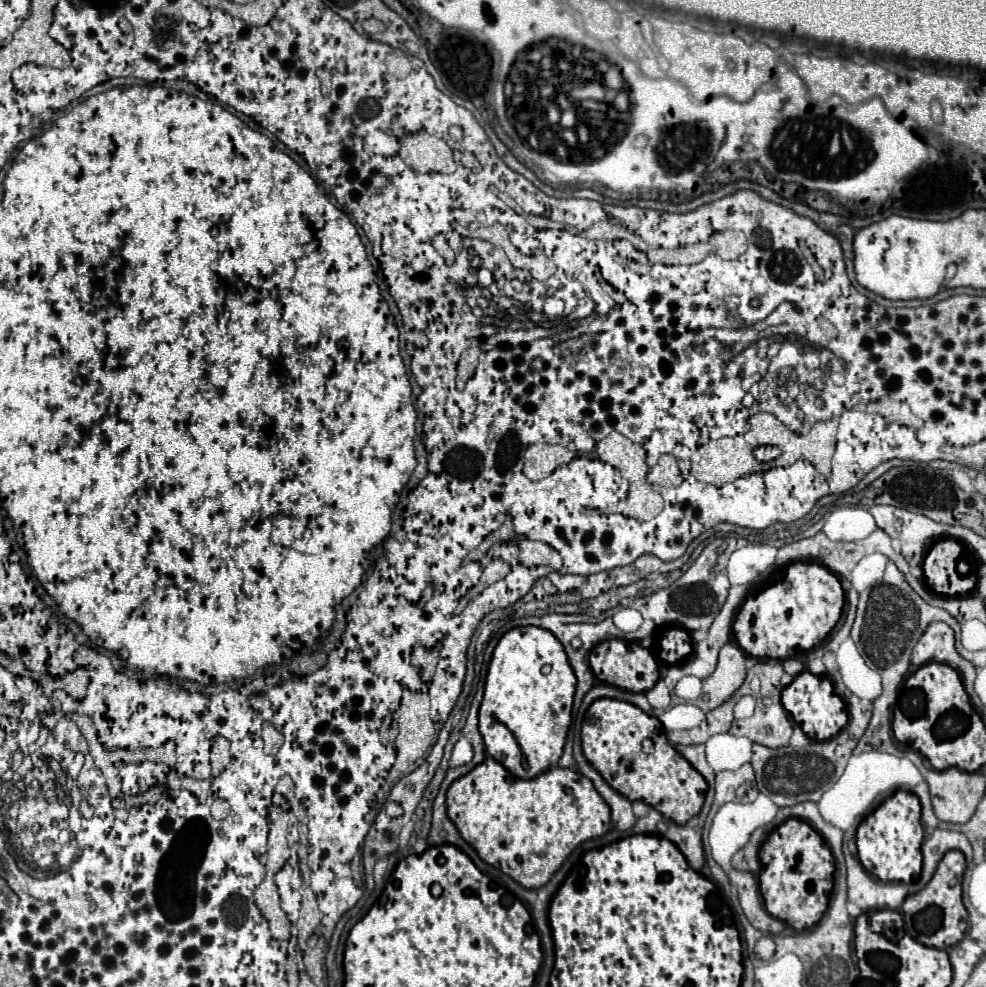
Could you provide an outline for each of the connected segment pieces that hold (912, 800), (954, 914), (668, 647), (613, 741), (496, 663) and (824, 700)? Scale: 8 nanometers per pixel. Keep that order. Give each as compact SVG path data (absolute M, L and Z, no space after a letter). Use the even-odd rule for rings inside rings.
M896 792L884 800L872 814L864 818L856 832L858 858L866 872L882 882L914 882L920 876L922 866L922 824L920 824L920 800L912 792Z
M958 850L948 852L940 860L932 880L920 892L910 894L904 900L902 916L904 916L904 932L908 936L918 940L920 944L940 948L940 950L950 948L964 938L966 920L968 920L968 912L962 906L962 890L960 890L960 880L962 880L964 868L966 868L964 854Z
M671 628L661 640L660 648L664 652L674 651L677 656L684 659L693 652L690 643L692 643L692 639L685 630Z
M612 698L592 702L582 724L582 750L586 760L590 760L590 764L616 792L622 792L628 800L646 802L676 824L686 824L704 804L704 790L708 790L708 784L702 774L698 774L668 744L660 720L648 716L634 704ZM646 738L656 746L652 754L642 752L642 742Z
M536 626L508 630L490 660L478 726L488 754L510 774L530 780L558 762L572 720L576 676L558 638Z
M800 672L792 684L782 692L782 704L790 712L792 720L804 730L810 740L828 740L836 736L848 722L848 712L842 698L834 692L832 682L826 676L814 676L812 672Z

